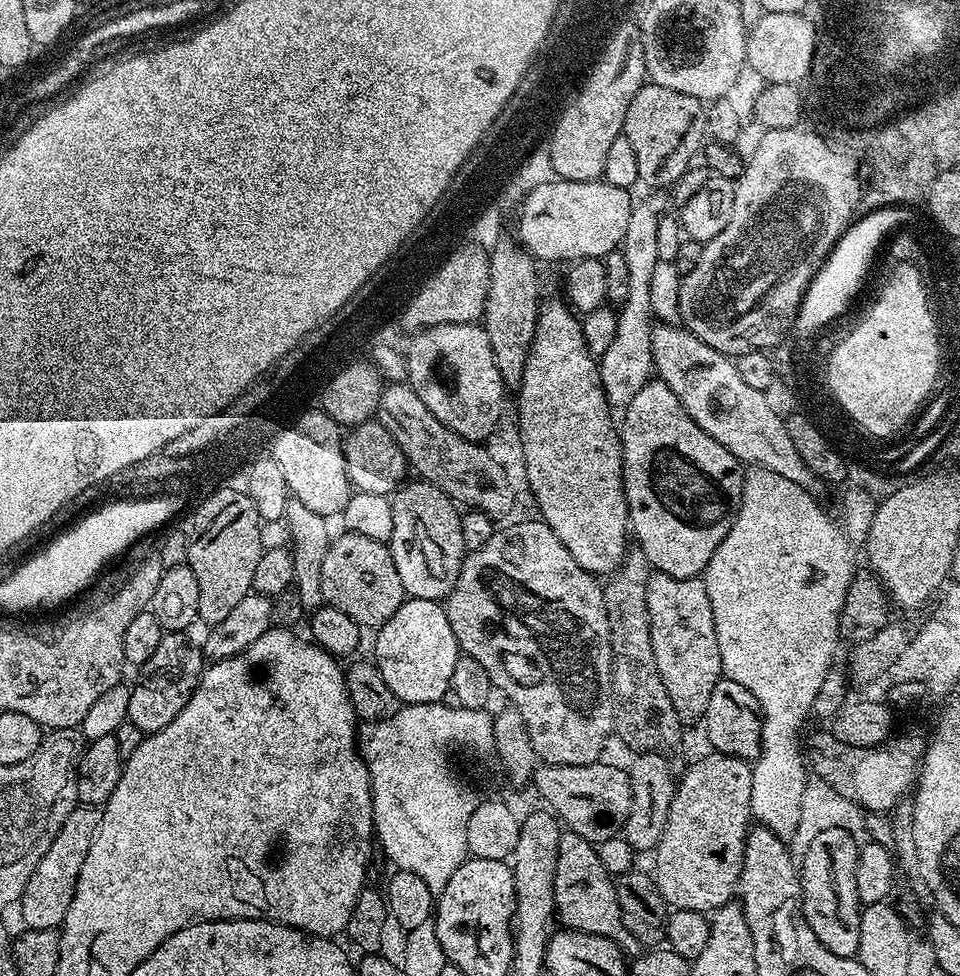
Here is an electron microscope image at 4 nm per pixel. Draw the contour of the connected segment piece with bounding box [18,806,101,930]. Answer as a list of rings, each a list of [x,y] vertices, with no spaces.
[[[77,806],[66,818],[66,822],[62,822],[62,830],[58,830],[54,842],[50,842],[50,850],[46,850],[46,854],[42,854],[42,862],[38,862],[38,866],[34,866],[34,874],[30,874],[30,882],[26,882],[26,890],[18,901],[20,916],[24,919],[22,922],[24,928],[46,930],[47,928],[59,929],[63,925],[66,910],[70,910],[70,902],[76,893],[82,862],[90,850],[92,839],[100,831],[100,813],[101,809],[96,806]]]

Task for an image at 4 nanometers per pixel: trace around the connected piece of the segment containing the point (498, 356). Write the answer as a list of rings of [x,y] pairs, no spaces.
[[[502,242],[498,254],[494,256],[492,285],[489,289],[482,323],[494,350],[495,365],[507,387],[519,387],[522,370],[525,369],[529,346],[533,342],[539,312],[538,264],[535,257],[526,258],[508,242]]]

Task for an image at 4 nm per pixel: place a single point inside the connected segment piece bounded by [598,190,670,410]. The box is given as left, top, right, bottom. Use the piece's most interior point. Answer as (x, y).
(626, 366)

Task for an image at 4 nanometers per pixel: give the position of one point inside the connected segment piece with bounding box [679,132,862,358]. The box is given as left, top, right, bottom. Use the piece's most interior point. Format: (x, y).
(797, 198)

